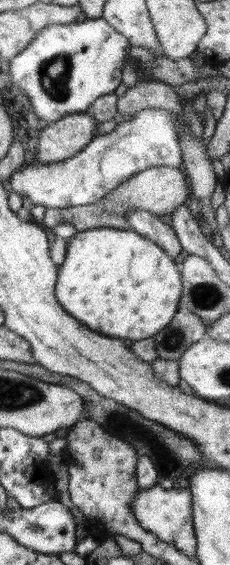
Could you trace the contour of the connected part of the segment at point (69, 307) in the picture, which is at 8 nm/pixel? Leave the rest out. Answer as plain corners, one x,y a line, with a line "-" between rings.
110,227
77,231
55,286
60,305
89,329
133,341
153,337
172,321
182,291
180,268
164,249
136,231

